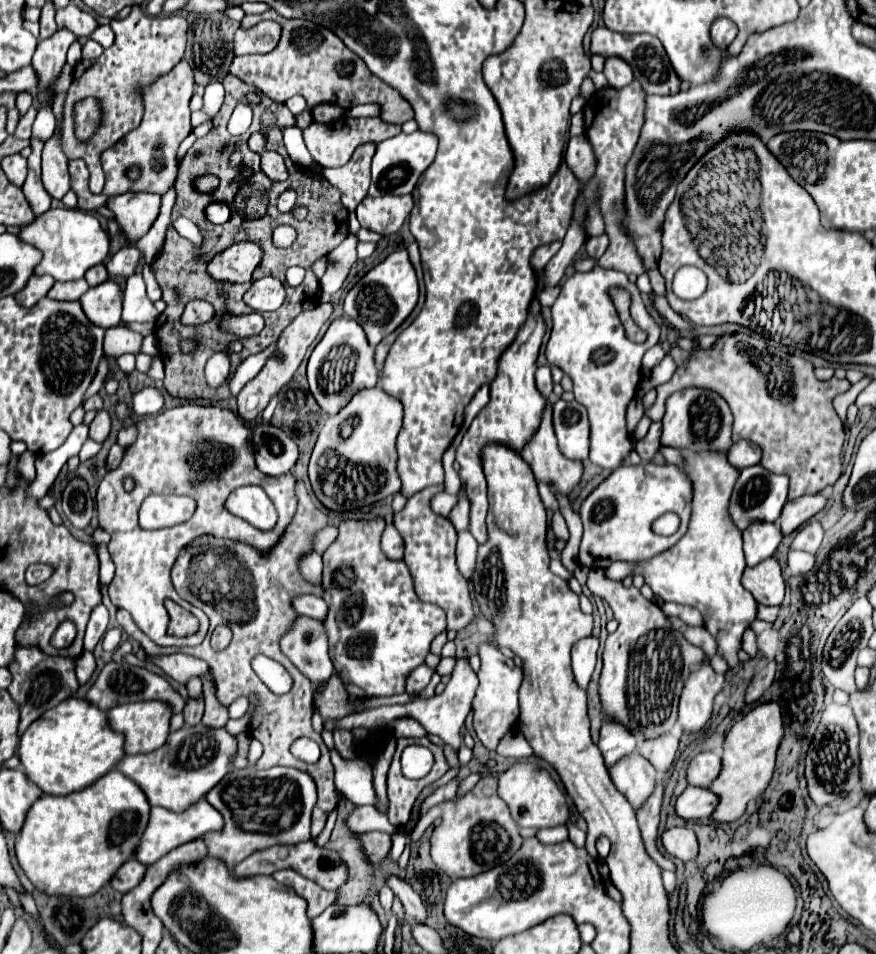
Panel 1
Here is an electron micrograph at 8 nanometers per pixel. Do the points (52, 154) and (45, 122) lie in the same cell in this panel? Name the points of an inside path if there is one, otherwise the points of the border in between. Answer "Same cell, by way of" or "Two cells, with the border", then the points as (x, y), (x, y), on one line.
Two cells, with the border (45, 143), (54, 135), (54, 130), (56, 127), (56, 119), (55, 115), (53, 114), (52, 108), (55, 97)

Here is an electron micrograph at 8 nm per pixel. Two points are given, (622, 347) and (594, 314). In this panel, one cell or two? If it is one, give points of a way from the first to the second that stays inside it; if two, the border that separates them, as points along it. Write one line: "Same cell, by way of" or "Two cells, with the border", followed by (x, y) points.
Same cell, by way of (616, 342)

